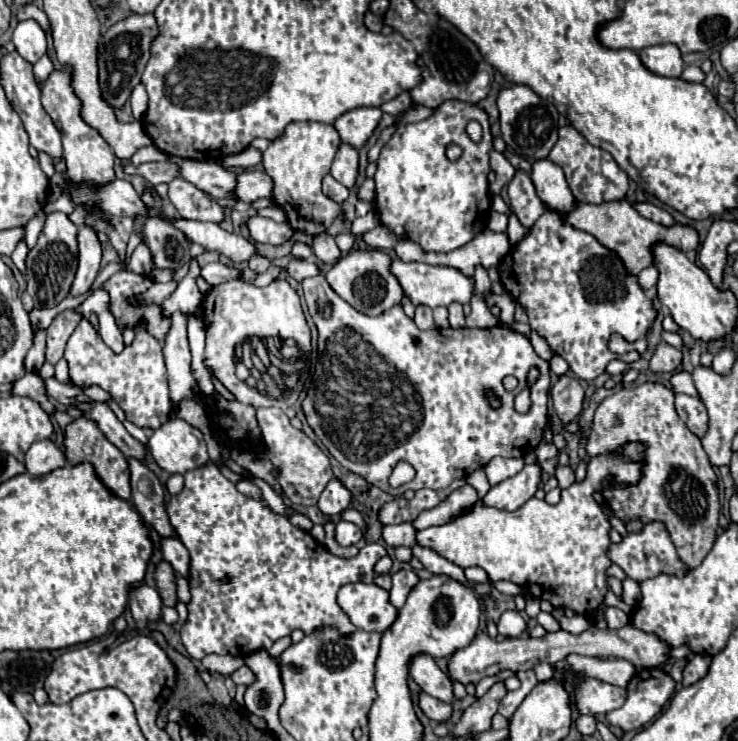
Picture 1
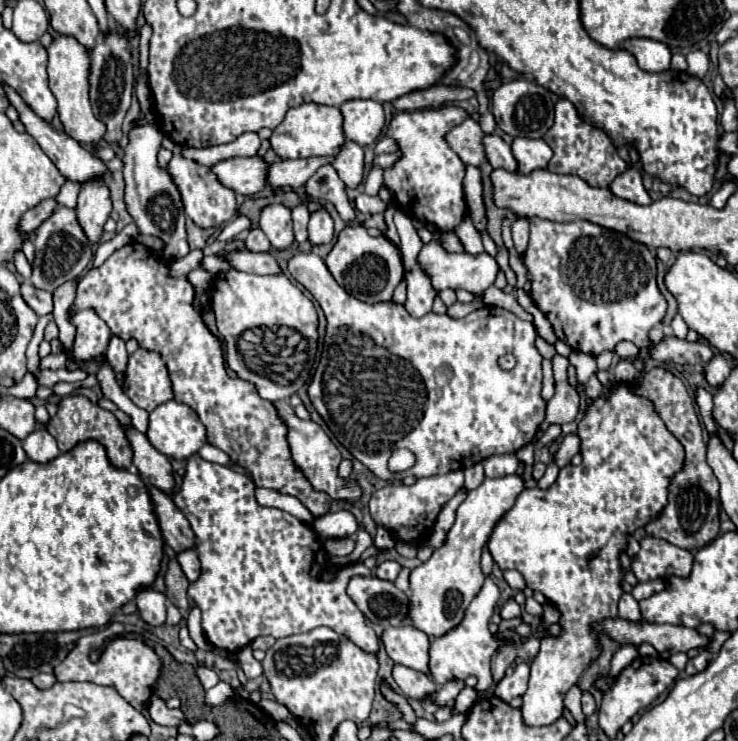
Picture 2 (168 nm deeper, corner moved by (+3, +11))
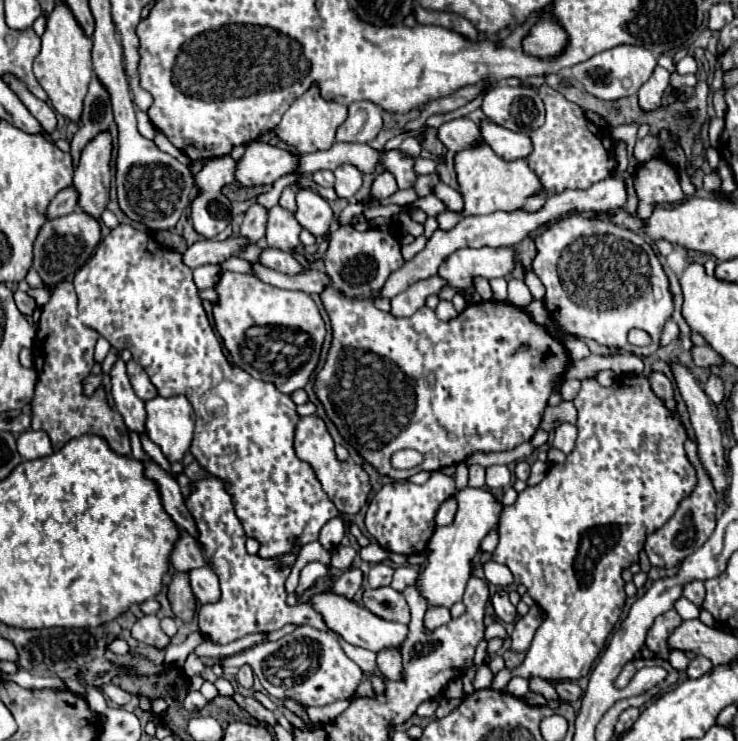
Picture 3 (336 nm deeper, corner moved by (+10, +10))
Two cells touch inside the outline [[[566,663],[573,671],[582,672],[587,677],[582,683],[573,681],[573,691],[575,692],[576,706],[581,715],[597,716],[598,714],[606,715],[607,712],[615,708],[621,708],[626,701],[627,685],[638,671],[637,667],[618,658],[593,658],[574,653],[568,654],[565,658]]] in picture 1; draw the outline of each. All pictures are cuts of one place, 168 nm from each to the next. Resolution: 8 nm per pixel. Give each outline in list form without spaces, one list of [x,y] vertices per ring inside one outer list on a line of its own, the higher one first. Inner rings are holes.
[[[570,653],[565,661],[573,671],[582,672],[586,677],[603,680],[625,689],[627,689],[628,681],[638,671],[637,667],[630,662],[612,657],[600,659]]]
[[[587,677],[582,683],[573,681],[576,706],[581,715],[606,715],[615,708],[621,708],[626,701],[627,689],[609,684],[603,680]]]

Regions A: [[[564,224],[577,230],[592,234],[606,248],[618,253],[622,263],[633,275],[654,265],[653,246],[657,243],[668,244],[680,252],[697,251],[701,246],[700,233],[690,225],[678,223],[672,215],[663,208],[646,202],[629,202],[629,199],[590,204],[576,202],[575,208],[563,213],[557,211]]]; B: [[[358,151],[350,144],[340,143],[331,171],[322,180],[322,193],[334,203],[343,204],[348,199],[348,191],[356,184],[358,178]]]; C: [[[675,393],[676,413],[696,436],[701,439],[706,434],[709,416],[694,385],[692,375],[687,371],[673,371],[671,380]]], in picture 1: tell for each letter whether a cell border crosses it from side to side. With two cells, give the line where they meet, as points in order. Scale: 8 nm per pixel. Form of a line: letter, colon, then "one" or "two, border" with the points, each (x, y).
A: two, border (631, 203), (643, 217), (663, 225), (675, 223)
B: two, border (328, 173), (338, 181), (348, 189)
C: two, border (675, 393), (687, 393), (700, 399)

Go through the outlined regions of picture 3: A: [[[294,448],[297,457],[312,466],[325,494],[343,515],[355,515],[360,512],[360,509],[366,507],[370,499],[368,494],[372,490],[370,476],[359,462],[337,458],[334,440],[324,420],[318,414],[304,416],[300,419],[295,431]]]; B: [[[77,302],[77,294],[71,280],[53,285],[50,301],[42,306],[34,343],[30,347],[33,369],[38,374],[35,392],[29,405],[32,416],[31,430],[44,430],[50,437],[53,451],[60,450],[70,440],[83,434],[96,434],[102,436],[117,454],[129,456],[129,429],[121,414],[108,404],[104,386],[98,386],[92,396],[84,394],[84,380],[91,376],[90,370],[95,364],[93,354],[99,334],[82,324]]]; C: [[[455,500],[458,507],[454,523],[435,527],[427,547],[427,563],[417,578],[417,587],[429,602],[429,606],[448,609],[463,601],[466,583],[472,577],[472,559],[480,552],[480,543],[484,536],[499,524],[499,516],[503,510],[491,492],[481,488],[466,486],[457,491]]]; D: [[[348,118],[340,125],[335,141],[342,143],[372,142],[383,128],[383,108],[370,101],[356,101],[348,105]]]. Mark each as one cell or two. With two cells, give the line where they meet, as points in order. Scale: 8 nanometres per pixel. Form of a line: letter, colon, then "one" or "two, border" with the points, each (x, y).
A: one
B: one
C: one
D: one

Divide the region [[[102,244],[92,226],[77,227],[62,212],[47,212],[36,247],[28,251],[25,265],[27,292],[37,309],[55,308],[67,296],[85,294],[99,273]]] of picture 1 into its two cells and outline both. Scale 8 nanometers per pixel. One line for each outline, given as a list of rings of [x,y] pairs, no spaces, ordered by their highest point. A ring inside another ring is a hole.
[[[55,211],[47,212],[36,247],[28,251],[25,262],[27,292],[30,294],[35,308],[55,308],[70,295],[79,262],[78,229],[79,227],[69,220],[69,215]]]
[[[84,224],[79,227],[77,244],[79,262],[70,290],[72,296],[79,296],[88,291],[99,273],[102,260],[102,244],[92,226]]]

